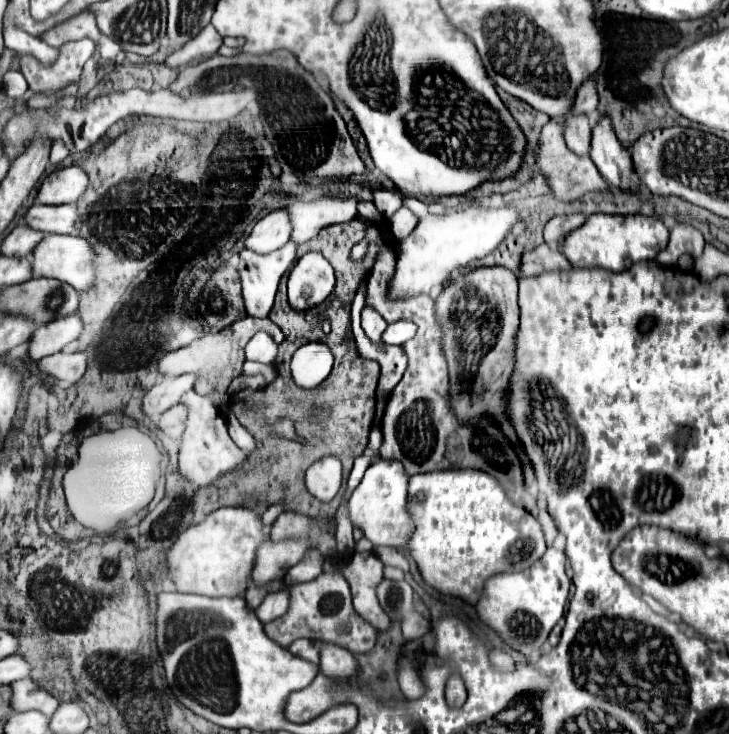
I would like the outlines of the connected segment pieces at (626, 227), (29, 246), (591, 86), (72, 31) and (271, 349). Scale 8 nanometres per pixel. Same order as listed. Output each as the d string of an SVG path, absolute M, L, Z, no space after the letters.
M592 214L578 230L570 232L564 240L562 252L574 268L606 268L624 272L632 264L652 260L668 244L668 228L658 218L648 216L608 216Z
M28 224L16 226L10 236L2 244L2 254L8 256L28 256L36 250L36 246L44 240L44 232L34 230Z
M584 82L574 98L574 104L570 108L570 116L580 116L580 114L592 114L598 104L598 94L596 94L596 84L594 82Z
M82 12L78 16L72 16L70 20L58 24L56 28L44 32L40 38L50 44L50 46L62 46L64 42L70 42L70 40L80 40L80 38L92 38L92 40L98 40L100 36L100 30L96 26L96 16L92 12Z
M256 332L248 346L246 346L246 360L256 360L256 362L274 362L278 356L278 346L276 342L266 334L266 332Z

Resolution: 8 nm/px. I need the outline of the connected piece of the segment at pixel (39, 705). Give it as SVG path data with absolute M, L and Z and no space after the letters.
M24 678L10 684L14 690L12 696L12 708L14 712L26 712L26 710L40 710L46 716L52 716L56 708L60 706L60 700L56 700L48 690L38 686L32 678Z

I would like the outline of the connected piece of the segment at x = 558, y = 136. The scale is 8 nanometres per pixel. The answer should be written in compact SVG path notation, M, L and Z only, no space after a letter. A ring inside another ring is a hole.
M552 118L540 132L538 138L538 156L536 156L536 170L546 176L546 180L554 186L550 186L560 198L560 202L574 202L580 200L584 194L588 192L596 192L596 190L608 190L606 180L600 176L600 172L596 170L594 162L590 158L580 158L574 152L568 150L566 142L564 142L564 120L562 118ZM560 184L560 186L556 186Z

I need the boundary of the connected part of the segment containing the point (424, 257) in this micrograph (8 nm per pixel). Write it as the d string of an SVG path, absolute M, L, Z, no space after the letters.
M416 204L416 216L420 224L416 230L400 242L398 258L396 258L396 274L390 284L388 298L402 300L418 294L434 294L440 284L456 270L458 266L468 266L472 260L486 258L492 254L508 236L508 232L520 222L516 206L472 206L464 212L446 214L446 216L430 216L426 204Z

